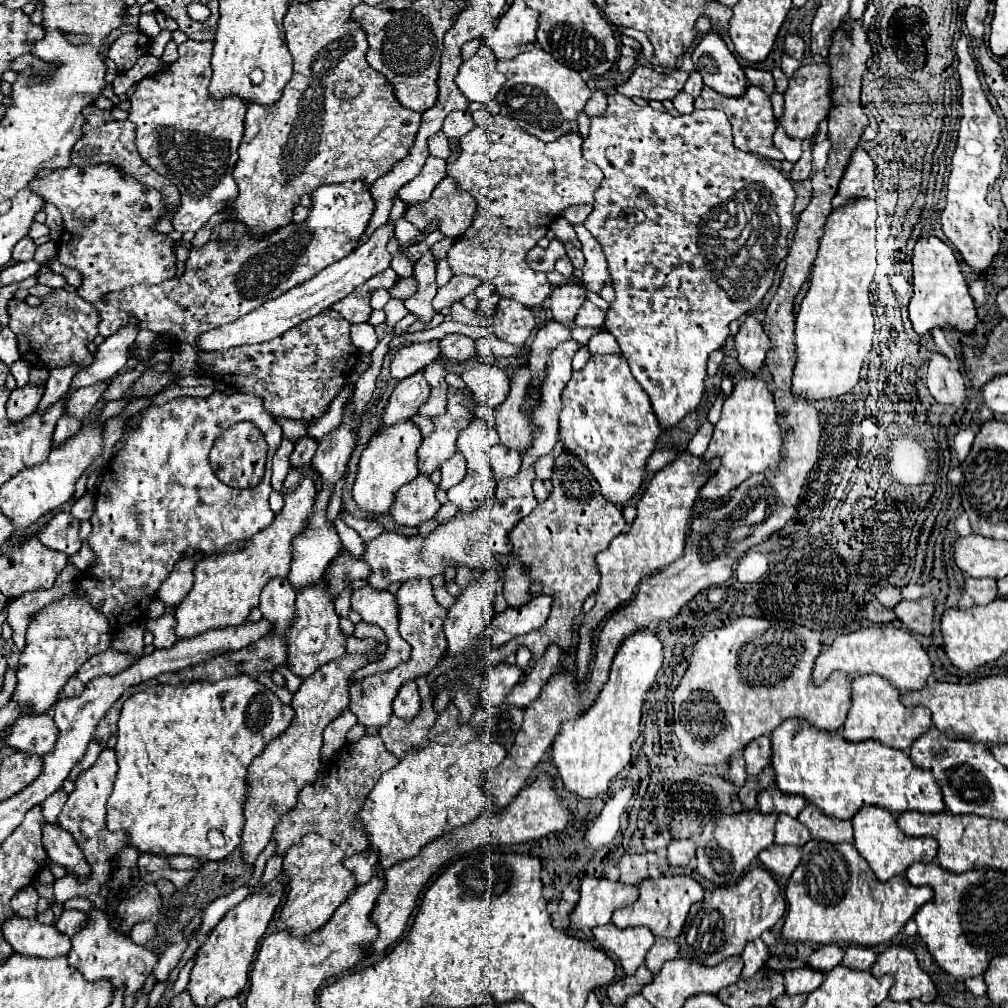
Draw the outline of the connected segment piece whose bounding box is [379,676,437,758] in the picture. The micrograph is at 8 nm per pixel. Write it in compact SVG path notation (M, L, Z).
M419 678L417 682L417 688L419 688L419 694L423 698L423 710L419 712L419 716L411 718L411 720L403 720L399 716L391 716L391 720L381 726L379 730L379 736L383 738L385 742L385 748L399 756L405 754L407 750L411 750L413 746L419 746L419 744L425 744L425 738L427 738L427 732L429 728L433 726L437 714L433 712L433 706L431 706L431 696L429 696L429 682L427 678Z

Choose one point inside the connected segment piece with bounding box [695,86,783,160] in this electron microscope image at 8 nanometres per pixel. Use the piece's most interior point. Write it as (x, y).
(751, 115)

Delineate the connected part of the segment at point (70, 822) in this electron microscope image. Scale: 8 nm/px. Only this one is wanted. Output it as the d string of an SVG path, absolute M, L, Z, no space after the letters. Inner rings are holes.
M105 748L97 762L83 770L75 784L75 790L69 794L61 814L59 814L59 824L63 826L63 830L67 830L77 846L81 848L81 852L85 854L85 860L91 868L91 874L85 880L79 880L77 874L67 872L63 878L59 878L53 886L55 890L55 900L57 902L67 902L71 898L77 896L85 896L95 908L101 910L109 910L109 902L107 896L111 892L111 872L113 872L113 858L119 854L121 848L125 848L129 844L129 834L123 832L109 832L105 828L105 802L109 798L109 794L113 792L113 782L115 782L115 774L117 774L117 758L115 758L115 750Z

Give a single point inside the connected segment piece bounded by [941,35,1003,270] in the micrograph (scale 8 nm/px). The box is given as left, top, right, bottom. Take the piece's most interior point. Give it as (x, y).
(970, 220)

